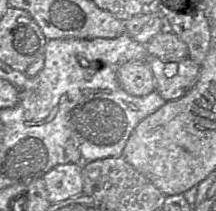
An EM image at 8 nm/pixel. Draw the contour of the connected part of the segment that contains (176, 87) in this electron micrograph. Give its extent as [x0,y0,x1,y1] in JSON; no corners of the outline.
[143,55,200,102]

